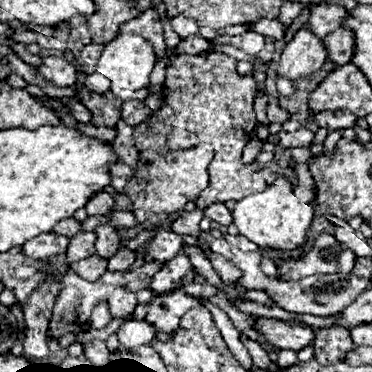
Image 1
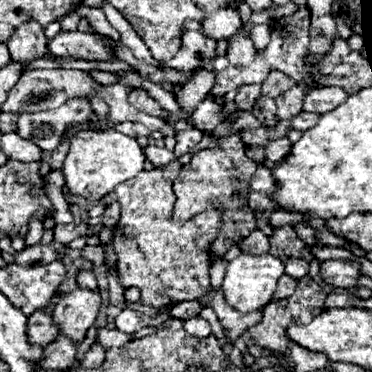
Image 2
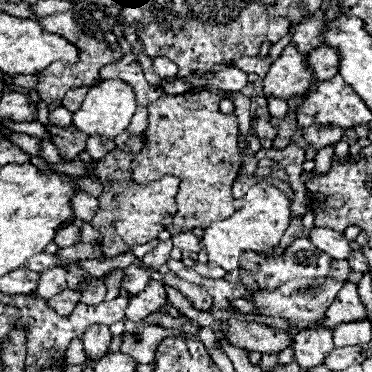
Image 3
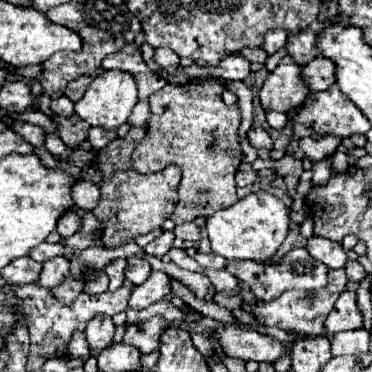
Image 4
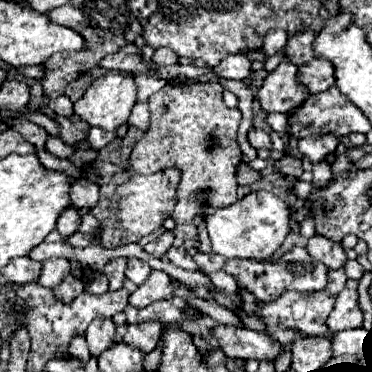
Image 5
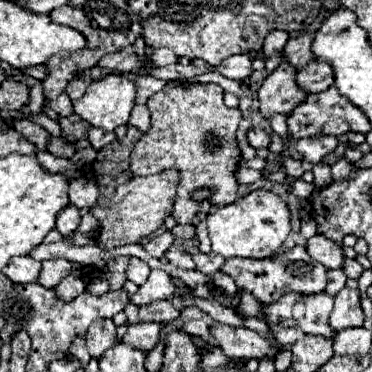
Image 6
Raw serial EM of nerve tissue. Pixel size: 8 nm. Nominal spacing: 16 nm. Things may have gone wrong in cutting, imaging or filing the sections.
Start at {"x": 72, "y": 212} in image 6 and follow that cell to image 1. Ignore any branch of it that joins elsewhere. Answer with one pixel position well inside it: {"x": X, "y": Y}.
{"x": 101, "y": 203}

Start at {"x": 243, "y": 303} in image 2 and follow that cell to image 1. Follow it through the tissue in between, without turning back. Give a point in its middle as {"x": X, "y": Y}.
{"x": 126, "y": 65}

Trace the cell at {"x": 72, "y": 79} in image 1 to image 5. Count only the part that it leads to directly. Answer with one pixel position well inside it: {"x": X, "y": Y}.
{"x": 12, "y": 96}

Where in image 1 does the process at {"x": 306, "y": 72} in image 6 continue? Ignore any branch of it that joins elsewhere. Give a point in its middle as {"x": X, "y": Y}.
{"x": 339, "y": 45}

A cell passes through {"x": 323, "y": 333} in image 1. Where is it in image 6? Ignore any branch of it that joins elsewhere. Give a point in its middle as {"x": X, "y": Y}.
{"x": 311, "y": 352}

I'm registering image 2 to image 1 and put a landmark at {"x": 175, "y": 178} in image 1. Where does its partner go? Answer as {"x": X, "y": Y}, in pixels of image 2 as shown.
{"x": 205, "y": 184}

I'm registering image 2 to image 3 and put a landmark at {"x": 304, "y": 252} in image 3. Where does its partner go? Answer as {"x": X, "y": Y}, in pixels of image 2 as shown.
{"x": 45, "y": 136}

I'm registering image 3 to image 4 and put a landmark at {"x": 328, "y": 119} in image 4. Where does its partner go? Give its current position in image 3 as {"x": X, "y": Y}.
{"x": 331, "y": 109}

